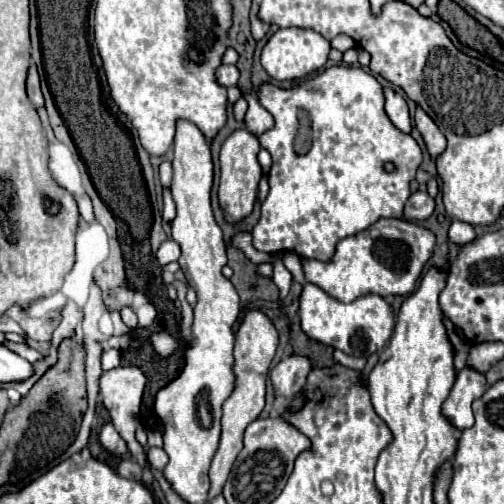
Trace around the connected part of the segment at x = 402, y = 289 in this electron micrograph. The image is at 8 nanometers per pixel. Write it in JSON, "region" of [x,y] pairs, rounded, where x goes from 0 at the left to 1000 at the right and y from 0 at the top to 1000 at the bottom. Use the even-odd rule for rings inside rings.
{"region":[[[754,435],[734,454],[679,474],[655,522],[599,514],[599,526],[607,558],[631,565],[651,585],[683,601],[718,585],[813,585],[825,573],[845,518],[861,502],[861,486],[865,470],[853,454],[806,435]]]}

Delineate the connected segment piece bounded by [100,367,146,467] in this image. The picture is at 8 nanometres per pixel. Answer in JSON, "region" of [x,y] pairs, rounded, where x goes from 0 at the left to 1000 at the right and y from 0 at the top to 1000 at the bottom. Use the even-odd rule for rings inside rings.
{"region":[[[230,728],[222,736],[202,740],[198,748],[198,780],[206,788],[206,808],[214,812],[222,839],[230,847],[230,855],[242,863],[242,871],[250,875],[254,891],[262,895],[262,903],[270,907],[270,915],[286,927],[290,919],[290,903],[282,899],[282,883],[266,871],[266,855],[274,847],[274,819],[282,808],[282,784],[286,784],[286,768],[290,768],[290,748],[274,728]]]}

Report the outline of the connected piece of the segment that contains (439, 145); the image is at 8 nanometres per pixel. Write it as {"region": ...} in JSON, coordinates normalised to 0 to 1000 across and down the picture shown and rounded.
{"region":[[[825,212],[821,244],[825,244],[825,256],[829,256],[829,260],[837,264],[837,272],[841,272],[853,308],[857,308],[857,312],[869,312],[869,308],[885,296],[885,272],[877,268],[877,260],[865,252],[865,244],[861,244],[833,212]]]}

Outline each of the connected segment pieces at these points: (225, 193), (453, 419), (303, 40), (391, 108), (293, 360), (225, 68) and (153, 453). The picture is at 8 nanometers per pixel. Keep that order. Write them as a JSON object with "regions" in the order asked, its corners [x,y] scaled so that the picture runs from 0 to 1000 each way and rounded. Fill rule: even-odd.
{"regions":[[[[468,256],[440,288],[437,300],[437,375],[433,375],[433,395],[437,395],[437,411],[448,423],[448,435],[456,442],[468,442],[476,435],[484,435],[488,427],[496,427],[504,399],[508,399],[508,383],[512,383],[512,363],[520,351],[520,331],[512,323],[512,300],[516,300],[516,284],[512,272],[500,268],[488,256]]],[[[921,728],[901,756],[901,768],[889,784],[889,792],[877,800],[877,823],[909,851],[921,855],[937,847],[940,823],[937,823],[937,800],[952,792],[952,784],[964,776],[964,752],[956,740]]],[[[591,54],[552,58],[532,77],[532,85],[520,101],[520,133],[548,161],[603,157],[607,149],[643,133],[643,125],[651,121],[651,105],[655,105],[655,85],[619,58],[591,58]]],[[[762,177],[762,188],[766,188],[766,224],[774,232],[774,240],[802,264],[817,264],[817,240],[813,240],[813,220],[810,220],[810,208],[802,200],[798,188],[790,188],[786,181],[778,177]]],[[[575,704],[560,712],[540,736],[536,736],[536,756],[544,768],[548,788],[563,788],[567,796],[583,792],[615,740],[615,716],[595,704]]],[[[440,129],[433,141],[429,141],[429,157],[433,165],[448,169],[448,173],[460,173],[472,165],[472,153],[476,153],[476,141],[468,137],[468,129]]],[[[300,887],[294,897],[294,913],[304,929],[321,933],[333,919],[333,905],[323,889]]]]}

